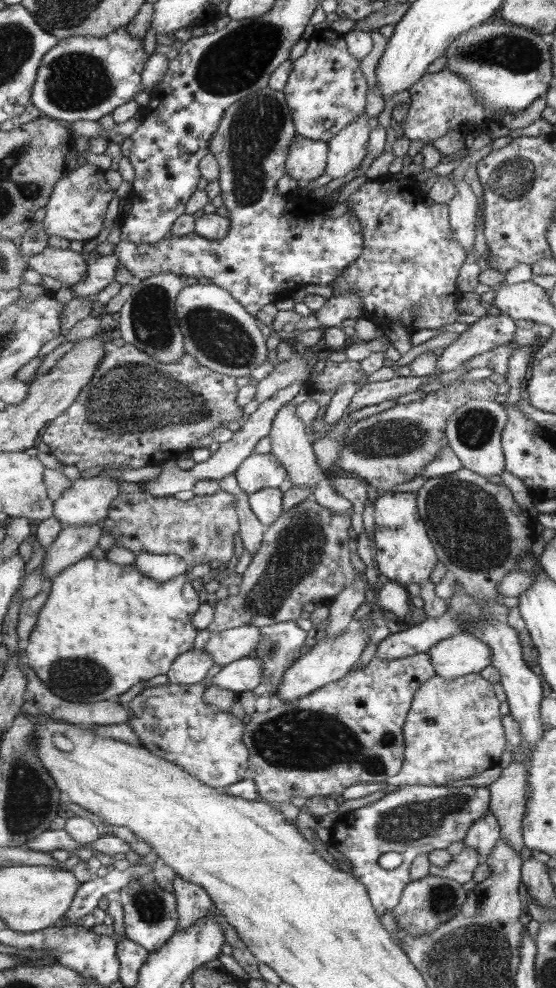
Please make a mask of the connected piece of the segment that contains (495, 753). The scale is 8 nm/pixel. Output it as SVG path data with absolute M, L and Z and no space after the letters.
M477 673L450 681L436 675L420 686L403 724L405 747L401 772L389 778L388 783L400 787L446 786L463 778L478 778L479 774L486 774L486 770L502 766L502 758L506 758L506 750L510 750L510 738L506 738L506 714L502 714L498 684Z

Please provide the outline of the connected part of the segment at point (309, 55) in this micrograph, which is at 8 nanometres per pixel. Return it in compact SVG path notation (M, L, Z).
M330 28L315 31L308 39L304 55L293 62L282 90L288 100L297 134L328 142L365 112L368 82L364 79L360 63L349 51L343 34Z

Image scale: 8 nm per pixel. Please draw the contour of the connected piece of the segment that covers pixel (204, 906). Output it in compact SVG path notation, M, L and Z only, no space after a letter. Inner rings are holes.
M177 875L174 880L174 897L179 908L181 929L190 928L205 918L214 902L209 892L204 891L200 885L186 882Z

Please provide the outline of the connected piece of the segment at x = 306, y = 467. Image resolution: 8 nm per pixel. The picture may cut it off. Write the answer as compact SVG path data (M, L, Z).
M288 402L284 408L278 410L276 418L274 418L272 422L272 428L269 434L272 444L270 454L282 464L293 486L303 486L303 490L308 490L312 494L318 482L322 482L324 478L328 478L329 474L326 471L322 471L322 469L318 467L318 464L316 464L313 444L310 443L308 434L305 432L306 426L302 421L299 407L294 406L292 402Z

